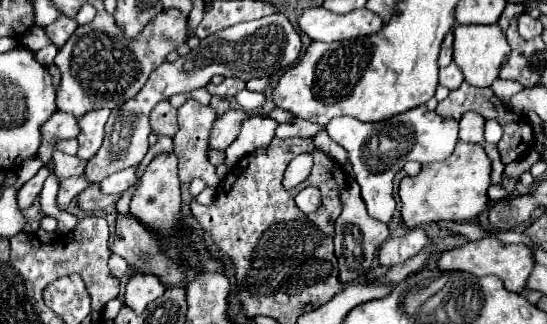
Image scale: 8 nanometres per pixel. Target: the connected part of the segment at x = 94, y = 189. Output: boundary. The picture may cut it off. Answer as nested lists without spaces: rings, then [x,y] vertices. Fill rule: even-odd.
[[[98,185],[88,187],[84,193],[78,195],[78,207],[86,213],[94,213],[98,209],[104,209],[106,205],[112,205],[120,199],[120,195],[104,195]]]

